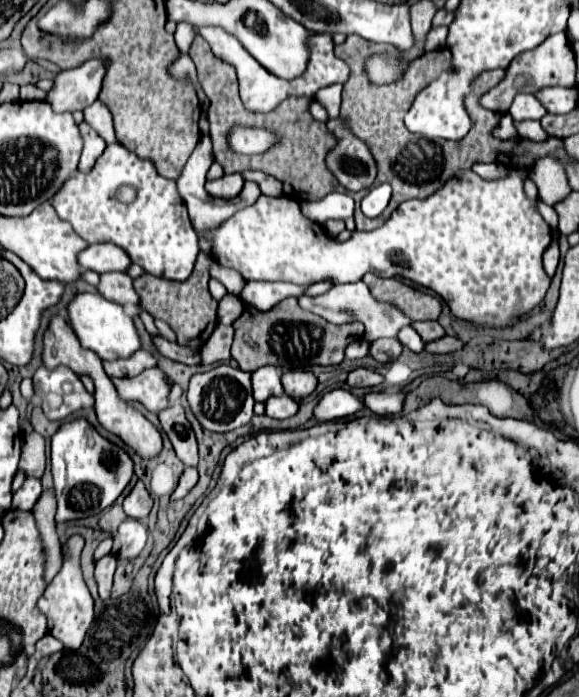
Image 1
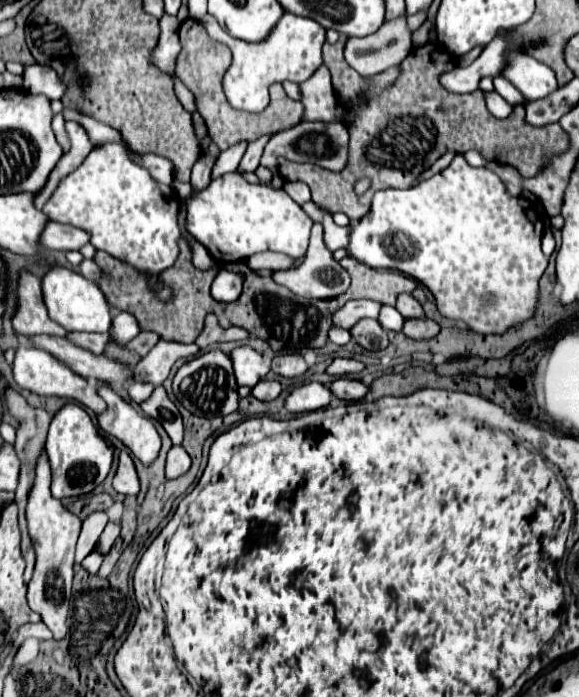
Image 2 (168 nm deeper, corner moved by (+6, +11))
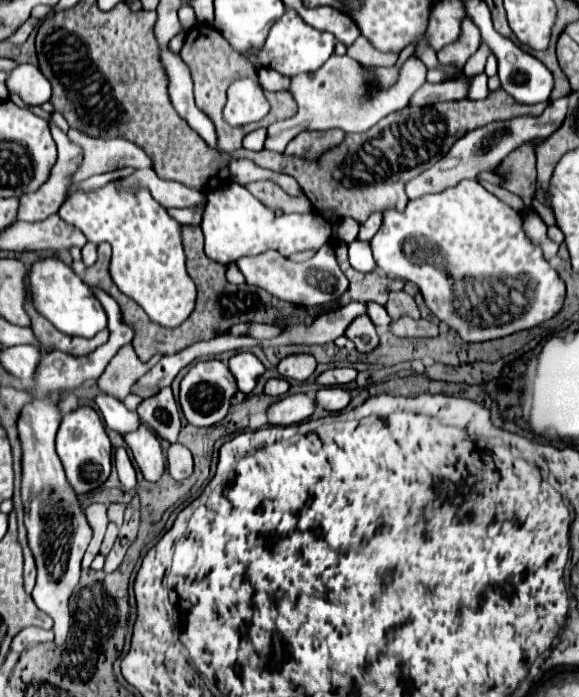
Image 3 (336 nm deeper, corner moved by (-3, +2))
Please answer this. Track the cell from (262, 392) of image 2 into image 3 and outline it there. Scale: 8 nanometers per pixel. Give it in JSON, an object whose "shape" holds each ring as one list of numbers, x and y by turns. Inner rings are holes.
{"shape":[[270,379,264,387,264,393,270,397,282,397,288,393,288,381,286,379]]}

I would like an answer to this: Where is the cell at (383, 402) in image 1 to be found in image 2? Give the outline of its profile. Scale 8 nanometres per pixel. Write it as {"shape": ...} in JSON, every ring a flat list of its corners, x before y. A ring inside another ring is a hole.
{"shape":[[339,378,339,380,335,380,335,382,331,384,329,390,331,390,331,394,333,394,335,398,339,398,339,400,347,400,347,402,361,400,361,398,369,392,369,388,363,386,361,382,357,382,357,380,347,380,347,378]]}

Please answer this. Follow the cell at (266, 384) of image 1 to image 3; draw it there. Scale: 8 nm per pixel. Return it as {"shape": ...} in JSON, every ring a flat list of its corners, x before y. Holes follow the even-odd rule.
{"shape":[[236,353,230,361,228,367,232,371,232,375,236,377,238,389,242,393,252,393,252,389,256,387,258,377,266,371,266,367,262,365,262,361,254,355,254,353]]}

